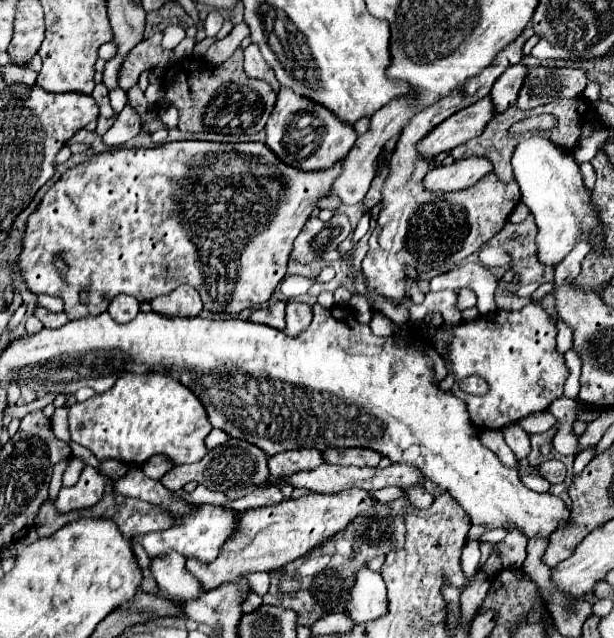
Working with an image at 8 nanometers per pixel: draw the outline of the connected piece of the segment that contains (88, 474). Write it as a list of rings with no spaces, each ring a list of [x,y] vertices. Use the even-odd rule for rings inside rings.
[[[86,467],[80,475],[80,481],[70,487],[70,489],[62,489],[58,499],[56,499],[56,511],[58,513],[70,513],[76,509],[88,509],[94,507],[106,489],[106,483],[110,479],[102,473],[98,473],[94,467]]]

